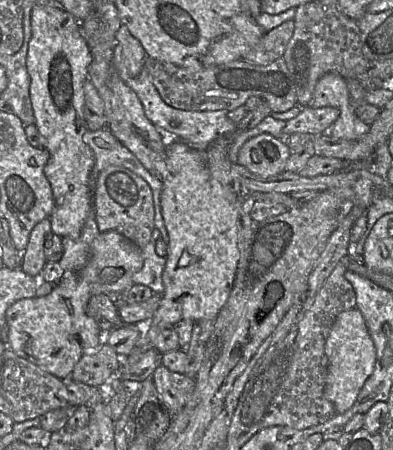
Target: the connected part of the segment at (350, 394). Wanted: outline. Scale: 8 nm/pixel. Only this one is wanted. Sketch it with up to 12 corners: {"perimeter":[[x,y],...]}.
{"perimeter":[[358,308],[325,343],[324,396],[341,414],[373,373],[376,349]]}

